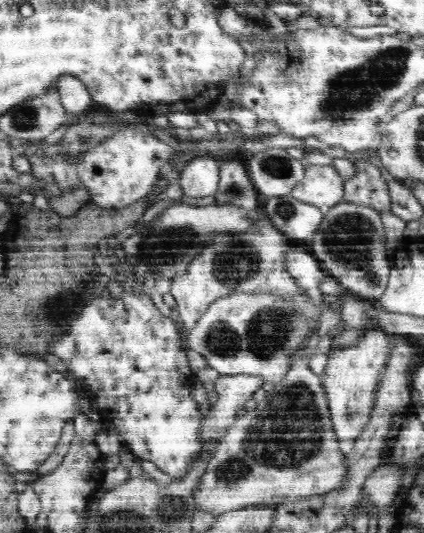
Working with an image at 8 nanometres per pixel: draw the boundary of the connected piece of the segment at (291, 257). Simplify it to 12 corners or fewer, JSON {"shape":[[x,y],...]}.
{"shape":[[290,249],[288,273],[299,287],[318,291],[329,273],[312,253]]}

